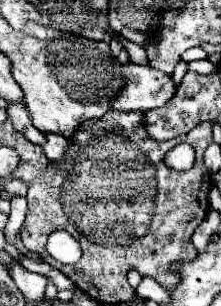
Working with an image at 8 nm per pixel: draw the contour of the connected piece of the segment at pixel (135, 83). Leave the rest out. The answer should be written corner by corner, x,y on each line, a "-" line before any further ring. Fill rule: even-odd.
124,64
122,76
126,80
126,86
114,98
112,108
114,110
152,110
160,108
176,94
176,84
172,76
152,68
152,66
140,66
140,64

